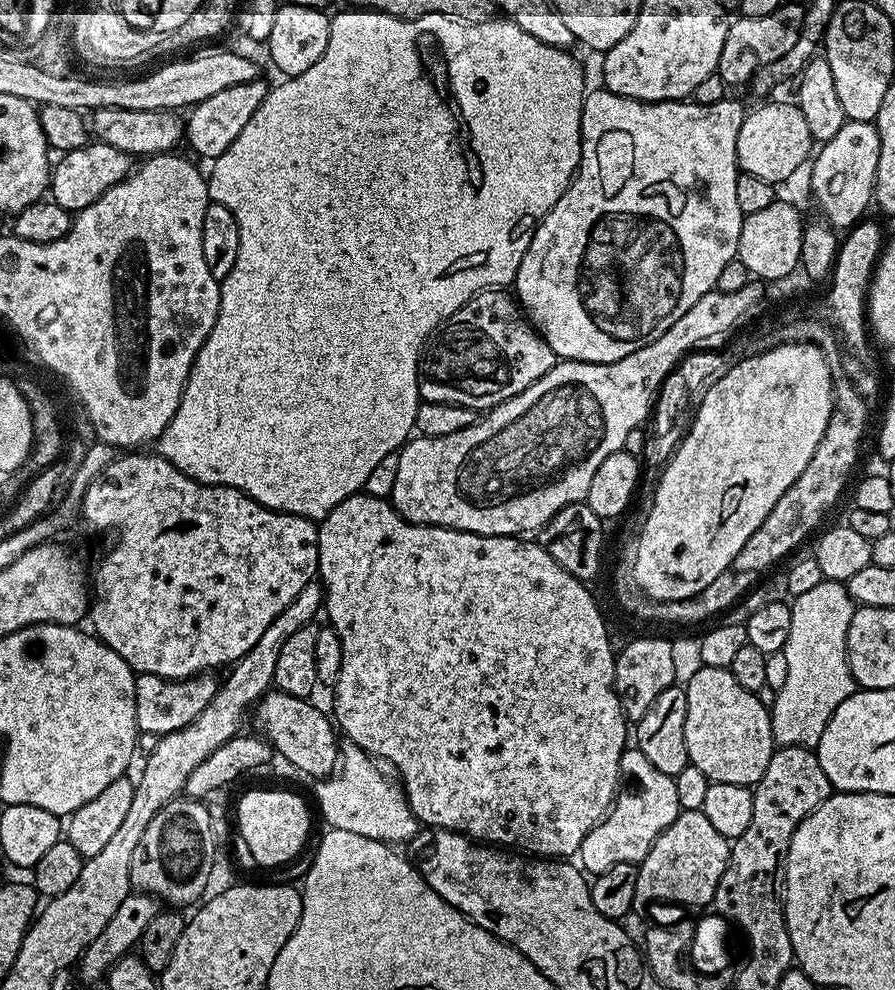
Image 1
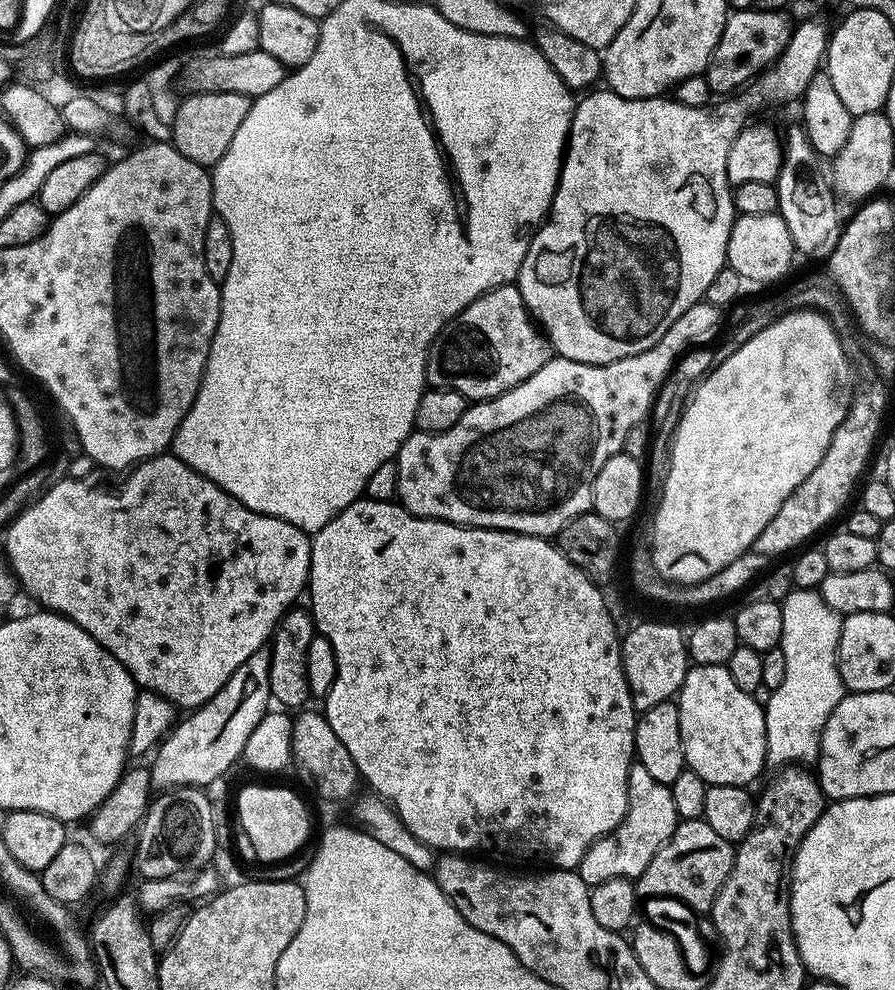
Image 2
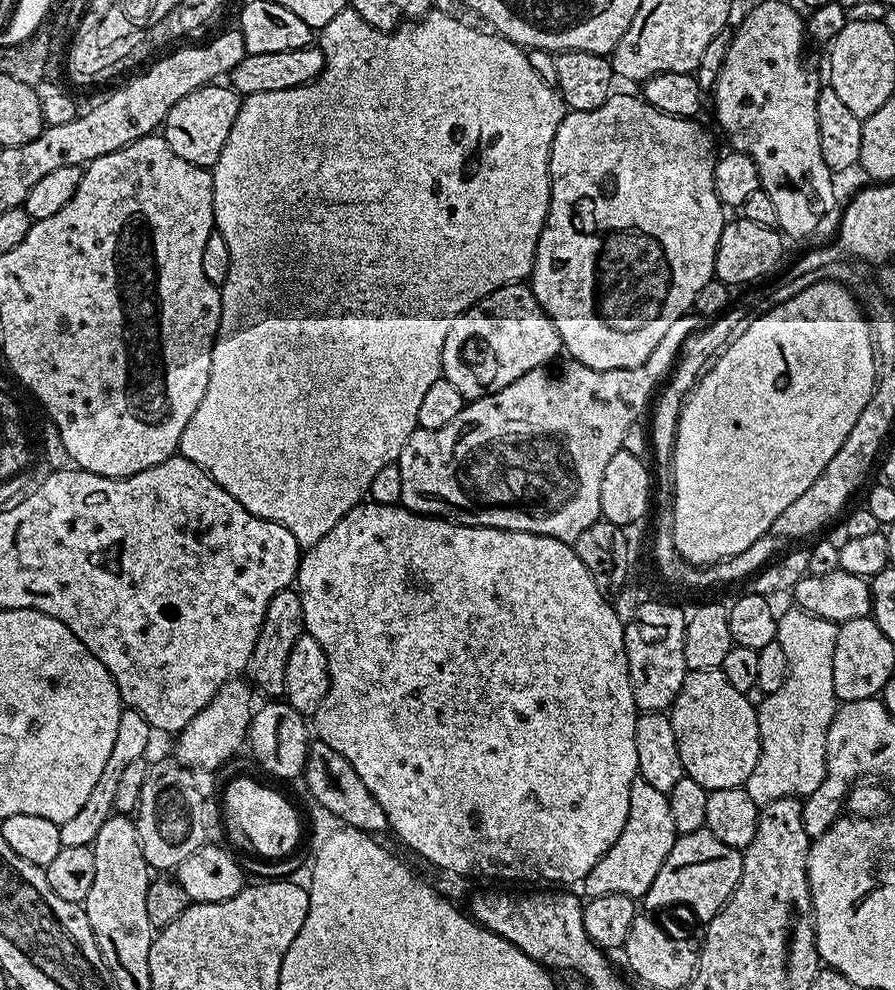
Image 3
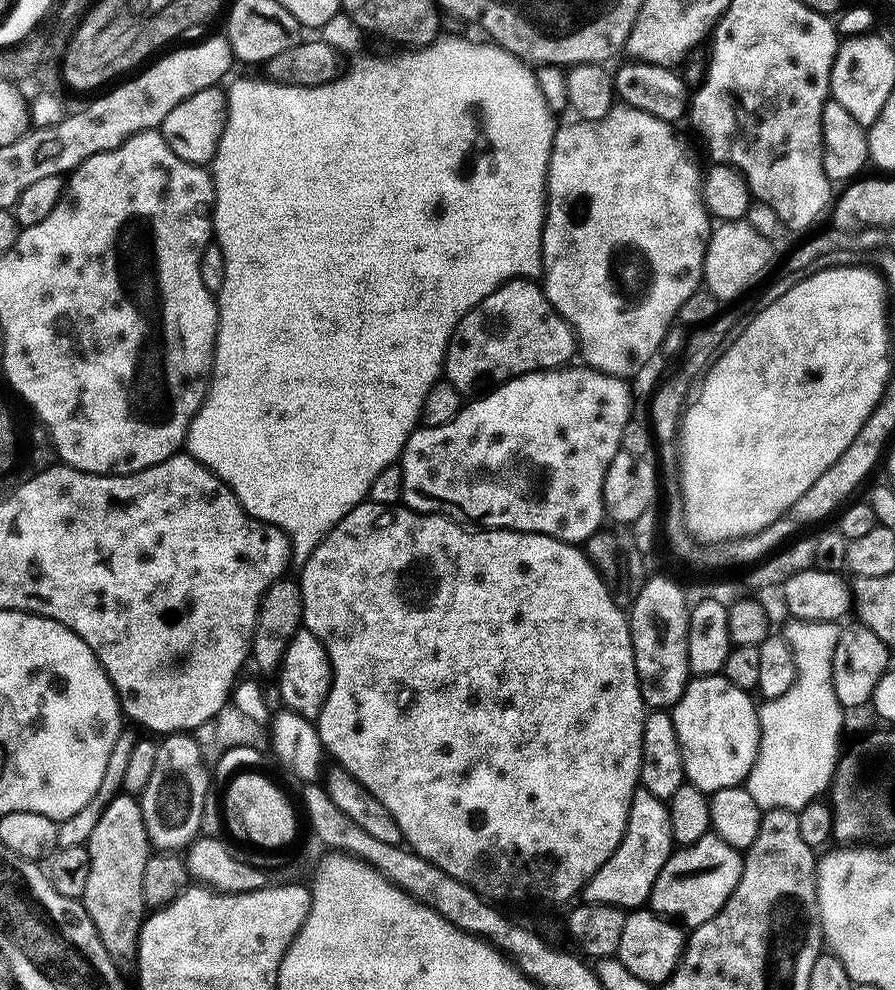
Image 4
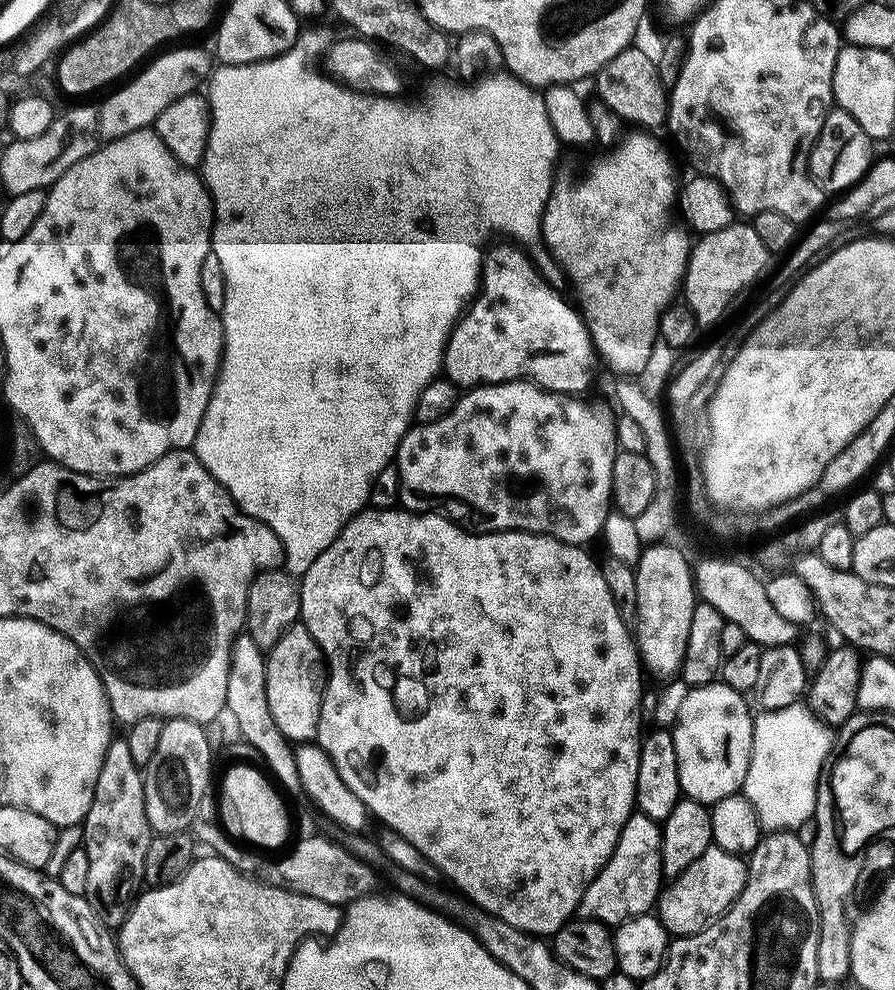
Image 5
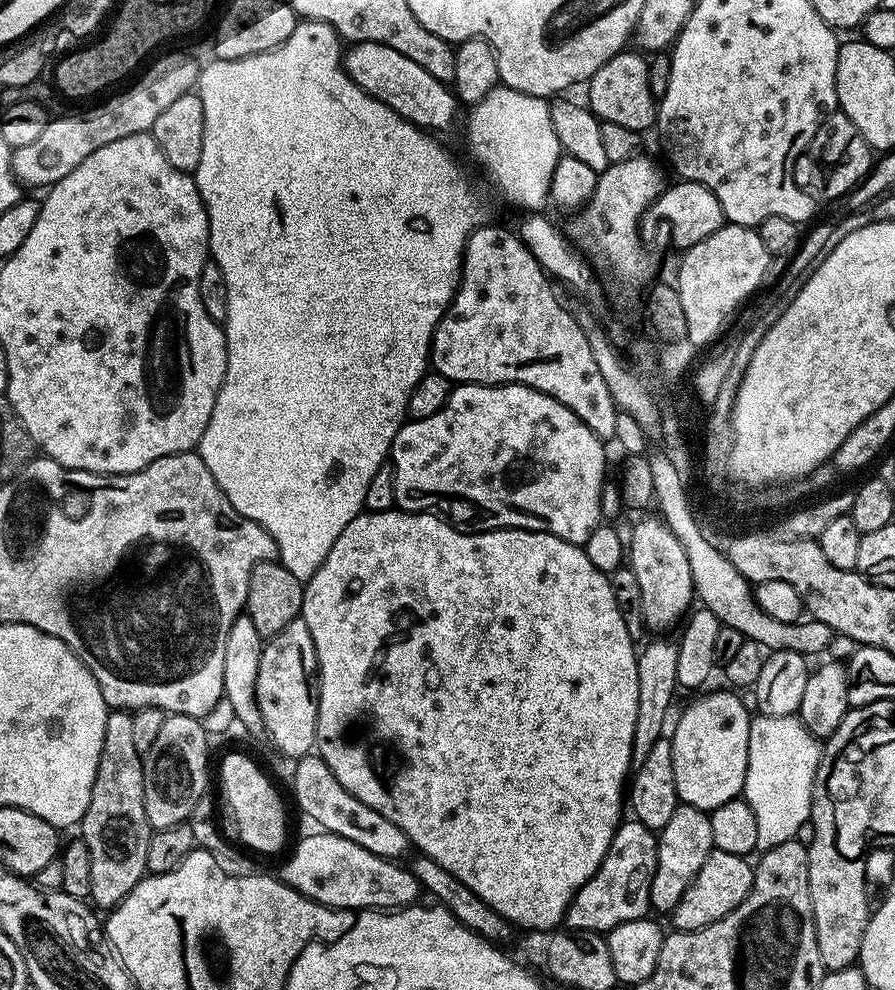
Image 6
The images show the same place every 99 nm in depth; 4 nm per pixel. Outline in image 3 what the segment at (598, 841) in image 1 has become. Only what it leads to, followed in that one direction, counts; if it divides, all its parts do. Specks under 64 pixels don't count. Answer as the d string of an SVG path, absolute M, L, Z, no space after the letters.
M638 778L630 786L630 814L626 818L626 826L622 826L618 842L614 842L594 870L586 874L582 882L583 895L591 898L602 894L626 894L643 898L646 890L654 886L654 878L658 878L658 870L662 870L662 862L666 862L666 854L670 854L677 835L668 793L654 790L650 782Z

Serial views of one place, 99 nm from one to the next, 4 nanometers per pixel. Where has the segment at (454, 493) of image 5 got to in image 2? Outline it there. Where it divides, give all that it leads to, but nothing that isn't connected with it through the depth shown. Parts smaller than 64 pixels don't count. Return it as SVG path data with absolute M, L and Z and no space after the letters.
M707 302L695 304L690 306L690 310L686 310L686 314L682 314L682 318L678 318L678 322L674 322L674 326L670 326L670 330L666 330L666 334L662 334L662 338L658 338L658 342L654 342L654 346L650 346L650 350L642 350L642 354L634 354L630 358L618 358L618 362L610 362L609 364L583 364L573 360L553 358L546 362L546 366L542 366L542 370L530 374L530 378L526 378L526 382L506 390L502 395L495 396L492 400L473 403L466 410L466 414L462 414L462 418L458 418L458 422L454 422L454 426L450 426L450 430L445 432L413 431L397 452L394 461L398 470L396 494L399 503L416 516L427 516L429 520L449 520L452 524L463 524L468 530L521 532L527 536L555 537L571 520L578 518L584 512L592 511L592 487L594 486L594 478L598 478L598 470L602 470L602 466L606 466L609 458L621 452L626 442L626 434L630 434L630 430L634 426L645 423L646 417L644 415L651 410L652 403L656 400L656 391L663 386L668 371L671 368L673 371L677 367L678 361L689 349L712 344L711 340L720 332L720 316L722 316L721 309L714 307L713 304Z

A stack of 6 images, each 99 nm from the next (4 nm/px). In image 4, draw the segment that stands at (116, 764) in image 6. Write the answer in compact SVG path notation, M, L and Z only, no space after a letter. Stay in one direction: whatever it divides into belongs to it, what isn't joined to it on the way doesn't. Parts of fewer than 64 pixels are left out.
M117 794L102 810L94 834L87 845L90 854L90 879L82 903L94 922L102 944L117 961L131 961L136 954L140 927L144 924L146 905L142 894L142 870L150 855L150 841L139 799L132 794Z

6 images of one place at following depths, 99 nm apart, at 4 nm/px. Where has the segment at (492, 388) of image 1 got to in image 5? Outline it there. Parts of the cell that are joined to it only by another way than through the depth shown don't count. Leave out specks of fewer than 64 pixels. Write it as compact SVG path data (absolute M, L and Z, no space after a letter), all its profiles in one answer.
M500 242L497 248L489 247L484 254L484 266L482 269L482 283L478 289L478 295L468 305L463 316L456 322L456 327L448 336L448 345L444 347L443 375L451 380L453 384L464 390L471 390L477 386L485 384L506 384L510 380L525 379L533 384L547 388L550 392L562 392L565 394L584 394L588 388L588 383L592 380L592 360L594 361L594 349L592 339L588 333L588 327L584 324L579 311L571 303L560 297L561 293L557 289L548 285L540 276L540 269L532 263L529 253L523 247L512 242Z

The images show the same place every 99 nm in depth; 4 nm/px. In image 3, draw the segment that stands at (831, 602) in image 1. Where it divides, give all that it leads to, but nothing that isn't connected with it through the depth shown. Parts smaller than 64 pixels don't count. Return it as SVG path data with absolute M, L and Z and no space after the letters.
M795 606L779 613L775 640L786 650L788 677L782 682L782 690L767 693L758 704L760 757L746 785L758 806L787 796L807 798L822 783L827 766L827 728L838 707L834 694L836 630L832 621Z

